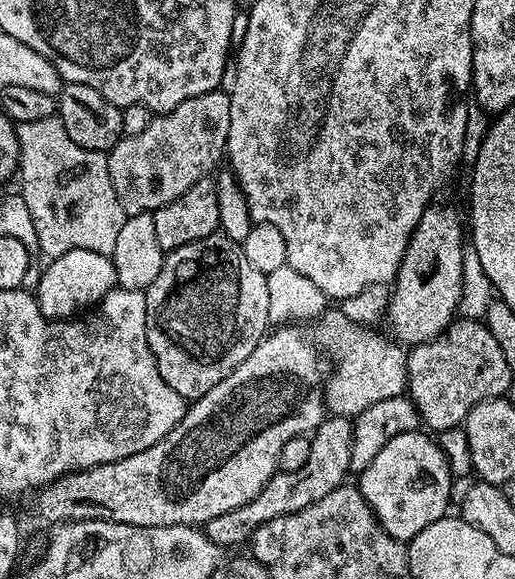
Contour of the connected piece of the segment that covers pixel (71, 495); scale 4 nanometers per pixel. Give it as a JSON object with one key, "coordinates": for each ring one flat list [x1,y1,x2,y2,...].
{"coordinates":[[281,325,270,330,265,338,259,341,259,345,251,353,251,357,247,357,247,361,243,361,227,377,223,377,223,381,219,381,219,385,215,385,215,389,211,389,206,395,195,400,192,406,186,410,179,425,175,425,175,429,171,429,171,433,167,433,167,437,155,441,155,445,151,445,139,453,131,453,131,457,123,457,119,461,111,461,98,467,89,467,85,471,72,471,70,475,61,475,54,483,40,488,35,495,38,513,46,519,49,525,102,519,103,521,122,522,125,525,197,527,221,516,222,513,231,513,231,509,239,509,239,505,245,505,251,497,255,497,269,484,273,475,277,474,279,449,283,449,283,445,287,445,287,441,291,441,291,437,309,435,316,431,317,426,327,417,323,375,321,379,321,359,317,356,319,347,310,336,309,340,297,327,300,326]]}

